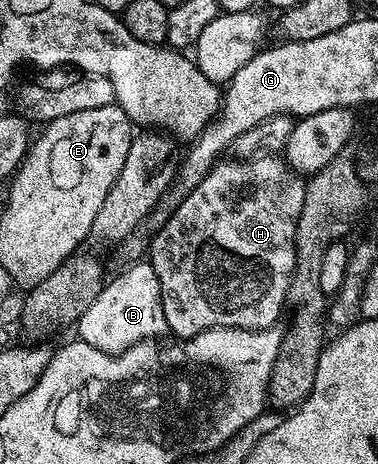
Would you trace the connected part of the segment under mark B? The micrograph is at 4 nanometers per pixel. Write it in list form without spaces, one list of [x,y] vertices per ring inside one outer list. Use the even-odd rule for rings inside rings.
[[[147,259],[129,265],[117,278],[106,280],[99,295],[81,318],[75,322],[76,336],[104,353],[122,353],[140,341],[161,339],[169,333],[167,315],[163,315],[163,299],[159,275]]]

